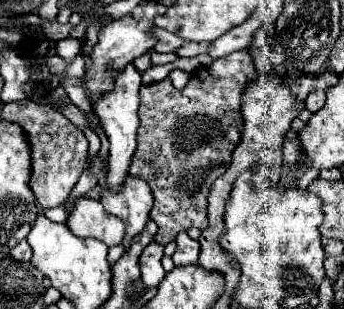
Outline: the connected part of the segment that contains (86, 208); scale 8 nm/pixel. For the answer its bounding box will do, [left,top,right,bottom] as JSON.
[66,197,126,247]

